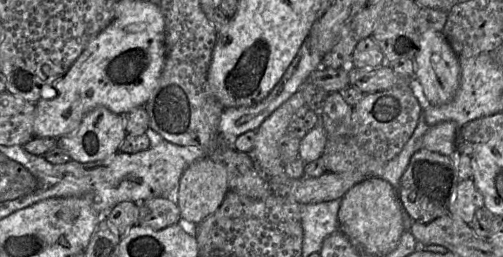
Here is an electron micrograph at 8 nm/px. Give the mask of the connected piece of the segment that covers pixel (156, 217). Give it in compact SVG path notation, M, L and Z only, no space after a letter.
M152 197L139 205L138 224L154 230L177 224L180 219L180 209L176 202L170 199Z

